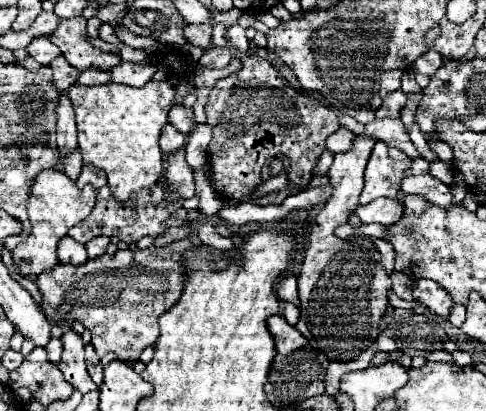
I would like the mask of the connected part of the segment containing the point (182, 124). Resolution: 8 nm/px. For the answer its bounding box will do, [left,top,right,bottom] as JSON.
[169,104,197,134]

